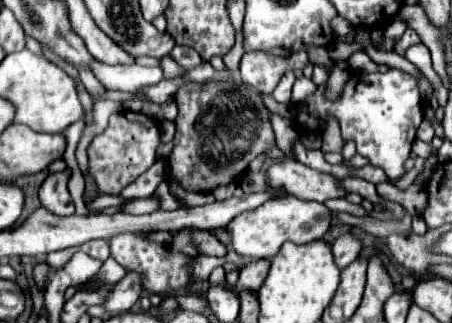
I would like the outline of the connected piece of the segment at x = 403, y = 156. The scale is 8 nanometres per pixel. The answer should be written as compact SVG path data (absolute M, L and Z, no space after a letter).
M388 69L386 73L352 71L336 101L332 101L326 91L328 87L322 83L314 93L296 103L296 123L300 129L324 133L328 127L328 117L336 117L344 141L354 141L358 153L368 157L372 165L382 167L392 183L402 179L406 175L404 163L410 157L410 147L416 139L418 125L424 119L424 111L420 111L420 93L416 79L400 69Z

